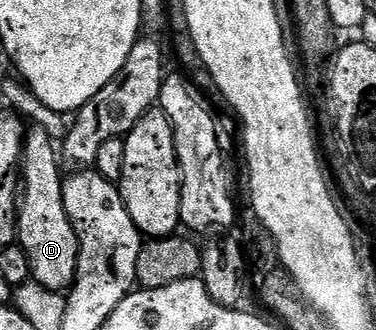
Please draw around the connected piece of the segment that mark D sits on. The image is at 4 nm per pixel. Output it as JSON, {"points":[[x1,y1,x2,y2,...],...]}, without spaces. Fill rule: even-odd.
{"points":[[28,128,21,158,21,192,17,197,17,244,29,259,31,276,46,289,70,290,79,270,79,240,63,202,64,174,59,173,57,145,43,129]]}

